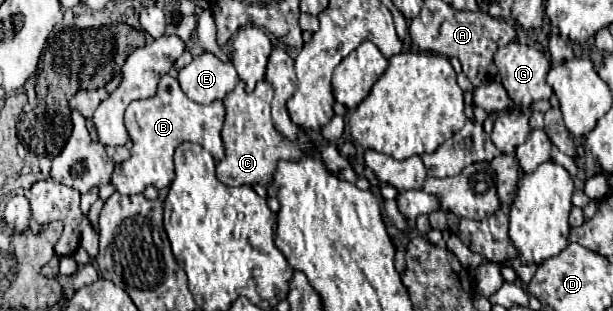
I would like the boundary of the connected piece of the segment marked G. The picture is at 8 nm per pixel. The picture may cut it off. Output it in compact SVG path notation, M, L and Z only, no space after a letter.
M509 42L507 46L501 46L495 52L495 64L499 68L499 80L515 104L529 106L535 100L549 100L549 96L553 94L551 86L545 82L545 76L549 72L549 60L545 58L543 52L529 48L525 44Z

